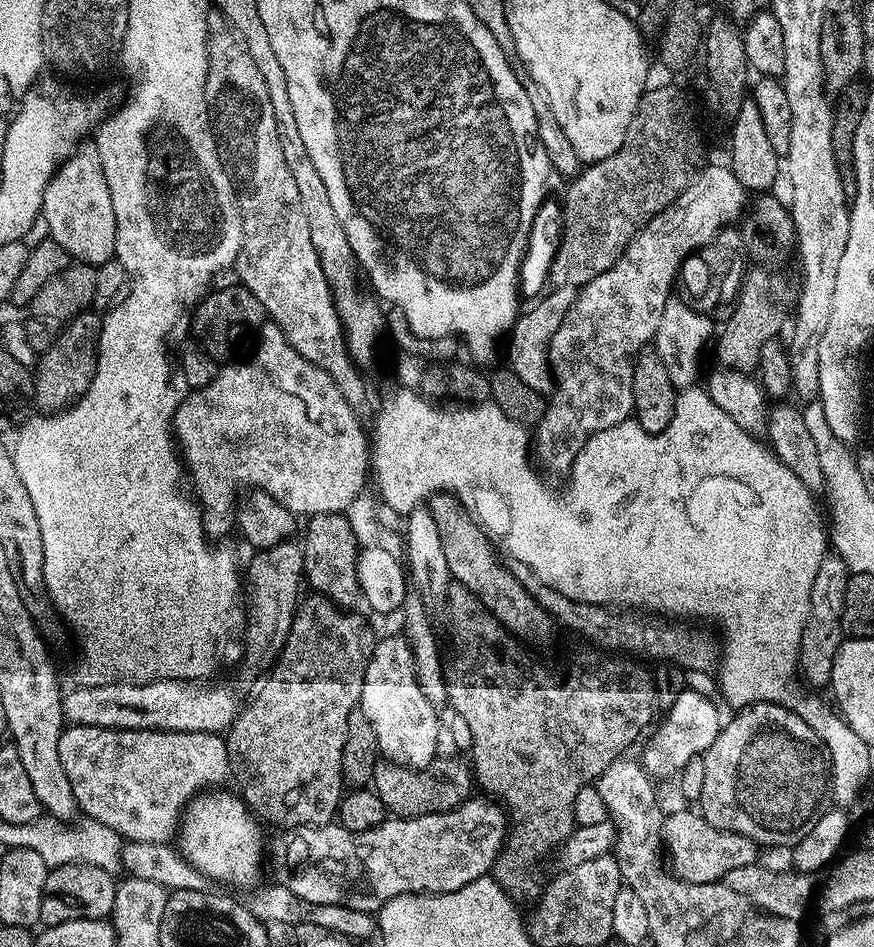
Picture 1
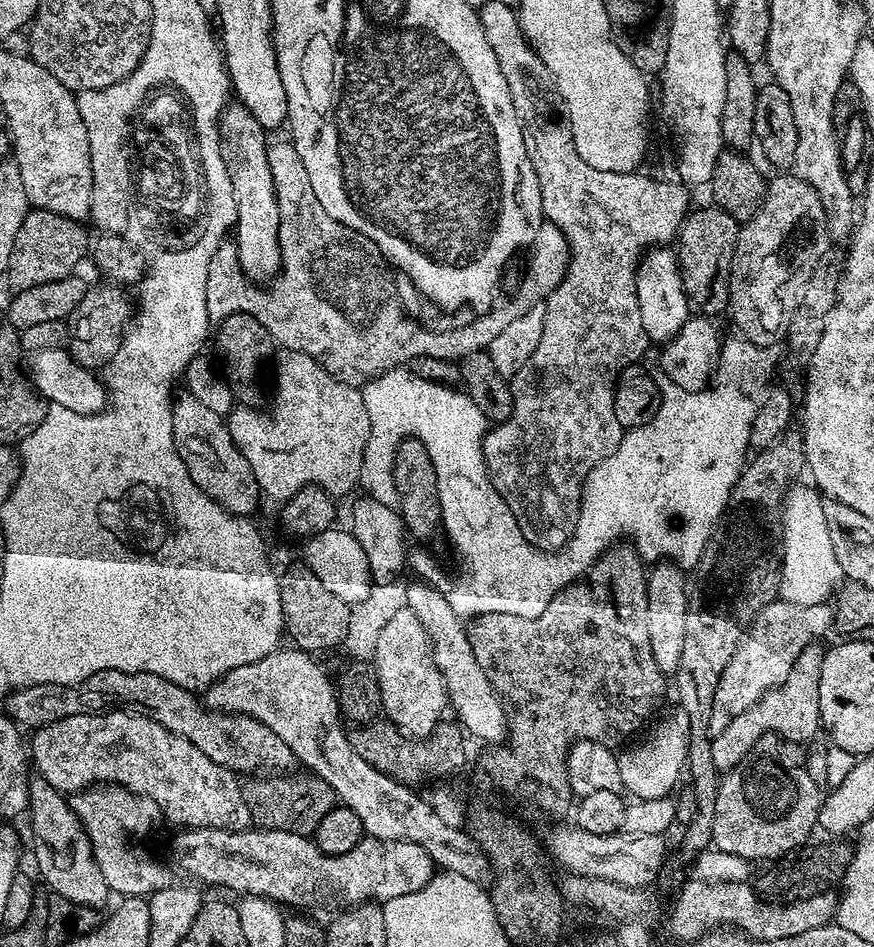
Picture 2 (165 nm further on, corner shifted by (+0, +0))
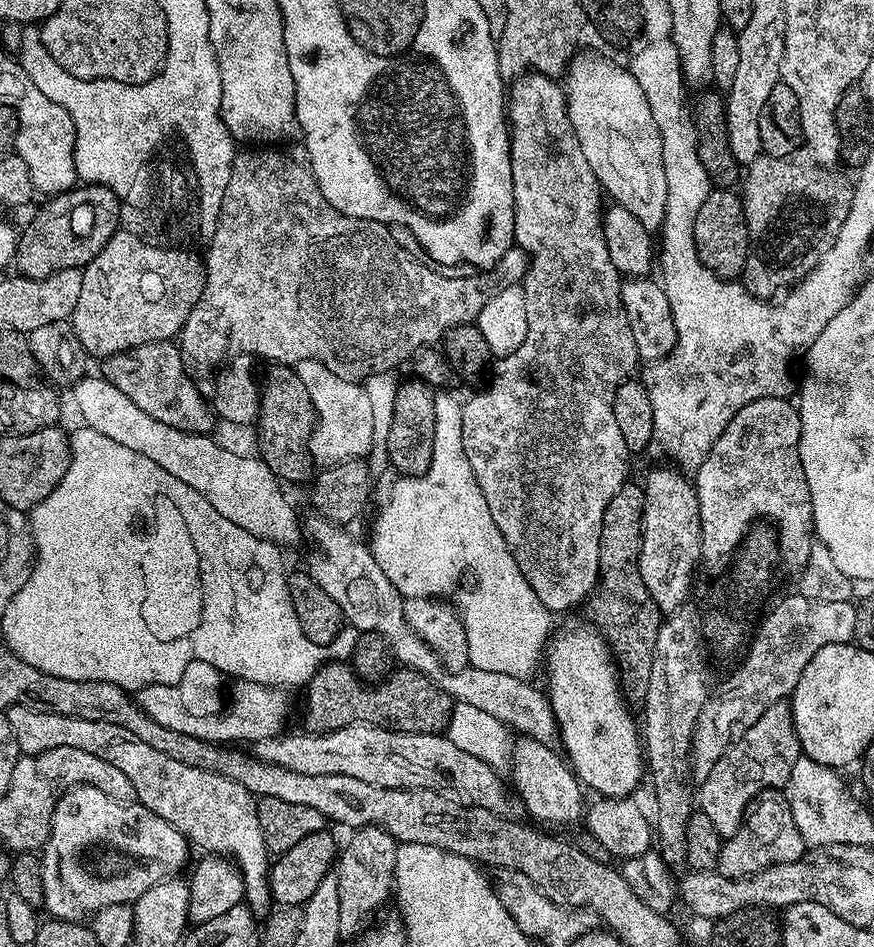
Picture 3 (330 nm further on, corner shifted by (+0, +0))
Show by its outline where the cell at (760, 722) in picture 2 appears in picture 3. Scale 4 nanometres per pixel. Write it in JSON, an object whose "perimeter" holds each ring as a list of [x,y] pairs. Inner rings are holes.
{"perimeter":[[[784,702],[770,706],[754,726],[732,741],[726,754],[714,762],[714,770],[706,774],[706,782],[698,785],[698,808],[708,819],[707,827],[717,831],[721,838],[733,836],[752,801],[762,792],[783,789],[801,756],[796,728],[792,725],[791,707]]]}

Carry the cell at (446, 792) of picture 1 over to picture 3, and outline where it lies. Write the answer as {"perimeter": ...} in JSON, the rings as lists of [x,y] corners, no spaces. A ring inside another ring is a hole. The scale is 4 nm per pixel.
{"perimeter":[[[347,663],[324,664],[307,681],[308,693],[304,696],[304,708],[308,711],[308,728],[314,732],[333,732],[342,726],[351,724],[378,724],[395,732],[417,732],[426,734],[443,733],[448,727],[448,719],[454,703],[452,697],[446,695],[430,678],[418,674],[413,668],[397,667],[395,671],[380,680],[379,683],[365,683],[356,676]]]}

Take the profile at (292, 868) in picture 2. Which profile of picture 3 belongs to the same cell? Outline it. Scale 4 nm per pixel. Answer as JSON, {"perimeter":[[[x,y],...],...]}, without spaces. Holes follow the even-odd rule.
{"perimeter":[[[89,784],[69,788],[56,801],[52,829],[42,849],[43,911],[53,920],[80,922],[106,906],[133,905],[150,886],[175,877],[179,873],[176,871],[187,862],[188,851],[188,839],[145,804],[108,796]]]}

